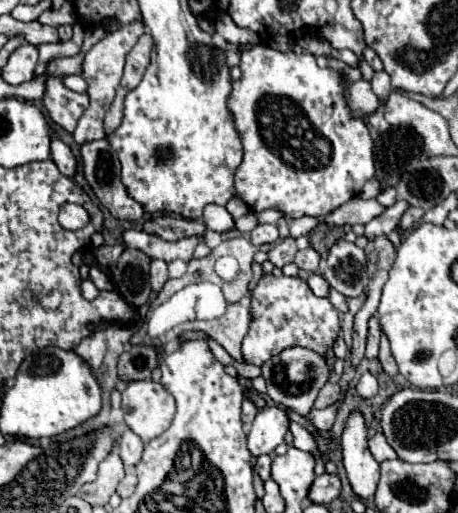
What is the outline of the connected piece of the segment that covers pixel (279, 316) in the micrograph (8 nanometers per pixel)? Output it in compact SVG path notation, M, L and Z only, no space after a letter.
M264 274L252 292L250 316L252 322L248 334L242 340L242 356L246 362L256 366L262 366L266 360L292 346L302 346L326 356L342 330L340 312L330 304L328 298L314 296L306 280L298 276L276 278Z

